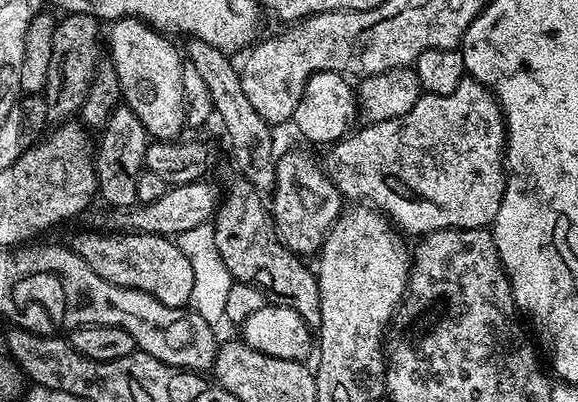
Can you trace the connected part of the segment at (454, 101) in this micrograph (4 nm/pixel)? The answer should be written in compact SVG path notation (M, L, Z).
M465 77L454 89L454 93L445 95L421 94L420 100L402 117L394 117L390 121L378 121L368 123L364 128L353 130L344 136L339 143L331 144L327 148L328 156L323 156L322 166L328 175L328 179L340 190L341 196L345 200L356 199L357 204L367 205L385 215L392 220L393 224L401 232L409 233L413 231L416 237L423 236L429 231L445 231L451 227L488 227L496 219L498 205L502 205L504 196L504 180L506 178L506 128L504 125L504 113L500 109L500 104L496 101L496 96L488 90L482 83L477 83L471 77Z

